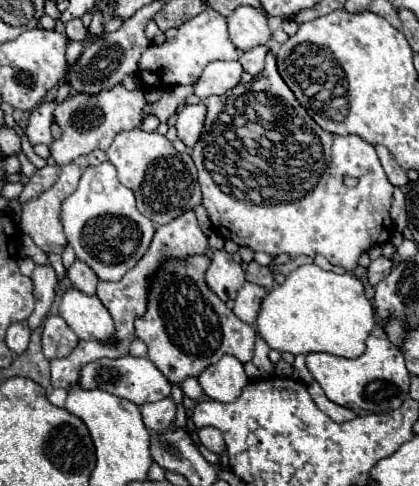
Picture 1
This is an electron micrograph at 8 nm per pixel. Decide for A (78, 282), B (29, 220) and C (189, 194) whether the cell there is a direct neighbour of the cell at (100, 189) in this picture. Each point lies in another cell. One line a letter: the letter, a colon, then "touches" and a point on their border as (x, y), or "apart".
A: touches (89, 266)
B: touches (62, 203)
C: touches (132, 192)

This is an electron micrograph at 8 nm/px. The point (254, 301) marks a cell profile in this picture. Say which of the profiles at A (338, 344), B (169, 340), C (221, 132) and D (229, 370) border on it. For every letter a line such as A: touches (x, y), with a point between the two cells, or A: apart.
A: touches (259, 307)
B: touches (238, 317)
C: apart
D: apart

